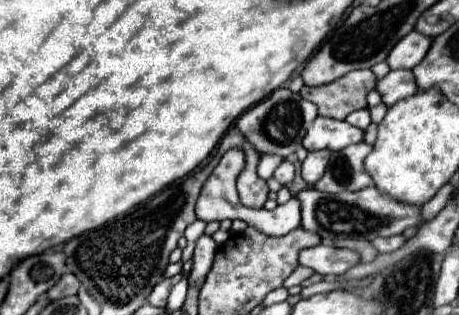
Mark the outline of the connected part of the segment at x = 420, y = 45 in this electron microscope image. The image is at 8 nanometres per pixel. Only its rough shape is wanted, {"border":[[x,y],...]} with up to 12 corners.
{"border":[[410,32],[388,54],[390,68],[414,68],[432,38]]}

